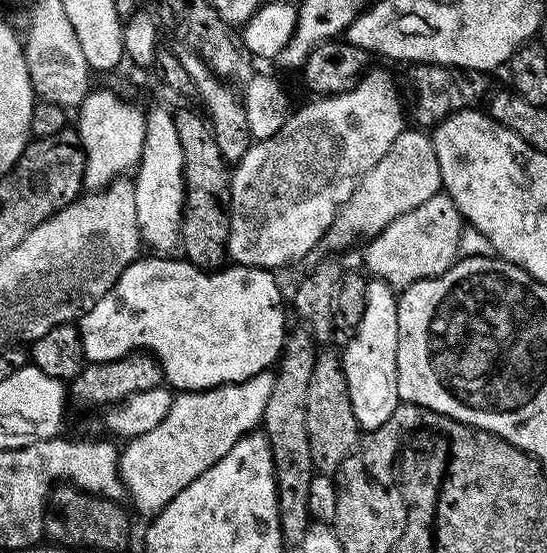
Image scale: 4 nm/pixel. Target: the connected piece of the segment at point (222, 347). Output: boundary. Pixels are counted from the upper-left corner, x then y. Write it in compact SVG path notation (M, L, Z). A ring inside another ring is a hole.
M141 256L132 262L118 276L114 288L102 296L78 319L80 327L80 339L84 345L84 357L88 362L109 362L115 358L124 358L127 354L137 352L147 352L155 358L159 364L161 372L164 374L164 382L167 383L173 391L176 392L195 392L197 390L213 390L216 386L226 386L230 382L245 382L250 380L250 376L258 376L271 371L280 360L280 352L284 349L284 340L286 329L284 330L284 298L280 295L280 286L276 283L276 278L271 269L263 266L237 266L235 264L225 265L223 268L217 268L211 272L200 269L193 262L177 256L152 256L156 258L147 258Z

